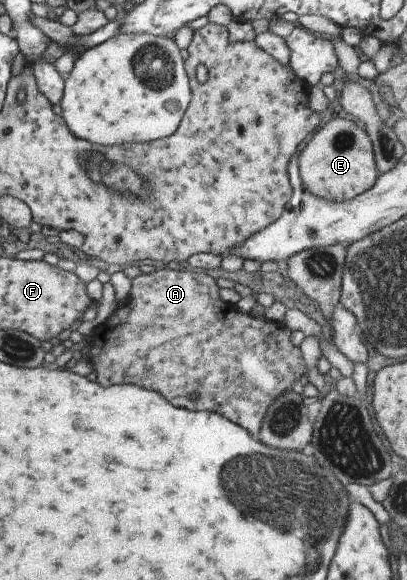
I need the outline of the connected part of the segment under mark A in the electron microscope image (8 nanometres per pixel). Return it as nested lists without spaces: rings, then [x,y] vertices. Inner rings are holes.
[[[156,267],[155,271],[150,274],[142,274],[131,279],[131,286],[128,295],[125,297],[122,305],[116,307],[106,317],[105,322],[98,328],[90,339],[89,350],[84,357],[91,363],[91,369],[96,375],[96,381],[106,387],[114,384],[132,384],[151,392],[159,393],[170,405],[175,408],[184,408],[188,411],[206,410],[231,421],[233,424],[244,428],[252,437],[256,438],[257,431],[263,415],[266,413],[268,406],[284,392],[291,389],[292,383],[298,381],[302,375],[306,376],[306,367],[302,362],[300,350],[290,342],[290,330],[279,322],[266,320],[264,317],[255,318],[249,313],[240,313],[235,304],[229,304],[222,301],[218,296],[218,286],[212,278],[202,273],[202,271],[176,271]],[[196,393],[195,400],[191,401],[190,395]]]

